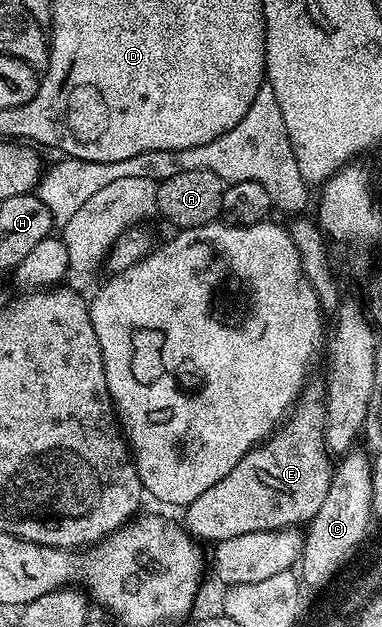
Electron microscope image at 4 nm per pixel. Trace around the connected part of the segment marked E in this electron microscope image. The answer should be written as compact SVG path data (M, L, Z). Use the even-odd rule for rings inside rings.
M306 387L303 399L272 436L252 448L211 490L203 490L185 509L183 527L198 541L226 540L252 532L308 525L319 514L335 471L325 447L325 402L320 387Z

